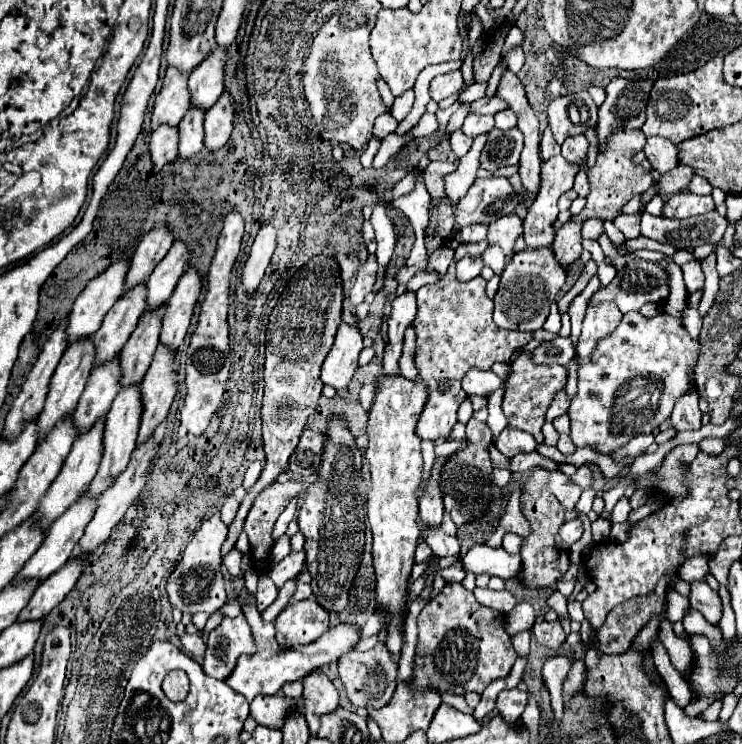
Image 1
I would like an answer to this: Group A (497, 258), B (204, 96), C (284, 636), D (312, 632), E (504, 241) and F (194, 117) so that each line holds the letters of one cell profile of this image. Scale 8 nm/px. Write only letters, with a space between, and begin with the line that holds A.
A
B
C D
E
F

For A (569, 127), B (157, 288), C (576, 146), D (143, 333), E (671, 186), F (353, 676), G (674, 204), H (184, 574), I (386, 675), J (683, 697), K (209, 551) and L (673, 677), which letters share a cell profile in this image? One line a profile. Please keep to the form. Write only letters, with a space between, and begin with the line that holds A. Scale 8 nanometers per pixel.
A
B
C
D
E
F I
G
H K
J L

